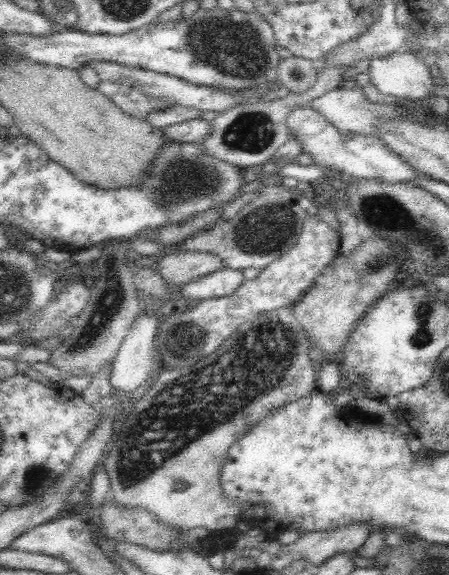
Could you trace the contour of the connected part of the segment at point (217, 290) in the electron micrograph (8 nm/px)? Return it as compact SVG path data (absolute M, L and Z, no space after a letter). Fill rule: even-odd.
M222 268L181 285L185 299L206 300L232 294L245 281L241 270Z

